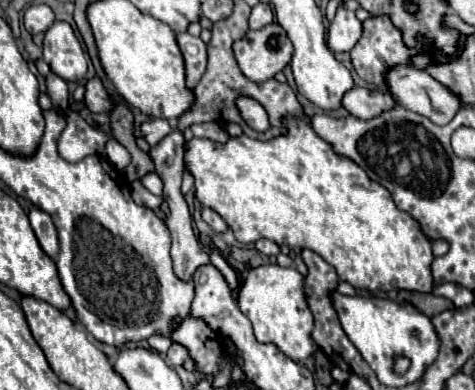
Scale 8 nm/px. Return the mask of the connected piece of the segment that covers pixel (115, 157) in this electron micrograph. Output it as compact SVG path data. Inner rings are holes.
M111 138L111 140L105 144L105 156L107 156L107 160L111 162L111 166L115 166L117 170L123 170L123 168L131 162L129 152L127 152L115 138Z

